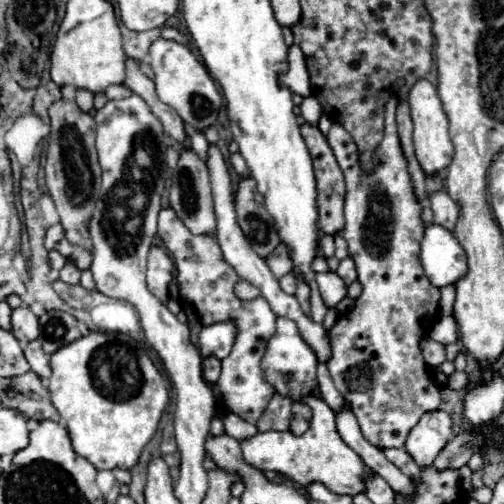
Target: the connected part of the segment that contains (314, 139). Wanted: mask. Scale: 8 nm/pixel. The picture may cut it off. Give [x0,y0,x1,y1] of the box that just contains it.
[302,125,344,235]

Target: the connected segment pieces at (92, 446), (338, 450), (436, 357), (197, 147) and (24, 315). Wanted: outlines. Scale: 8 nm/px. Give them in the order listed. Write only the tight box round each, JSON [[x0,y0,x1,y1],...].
[[48,333,168,471],[242,395,372,495],[420,337,446,369],[186,125,208,163],[12,307,40,345]]

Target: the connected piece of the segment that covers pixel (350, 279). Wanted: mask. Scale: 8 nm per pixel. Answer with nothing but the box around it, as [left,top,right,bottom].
[336,257,356,285]

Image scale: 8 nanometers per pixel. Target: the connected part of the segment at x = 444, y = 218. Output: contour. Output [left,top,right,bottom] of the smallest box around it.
[430,191,458,231]

